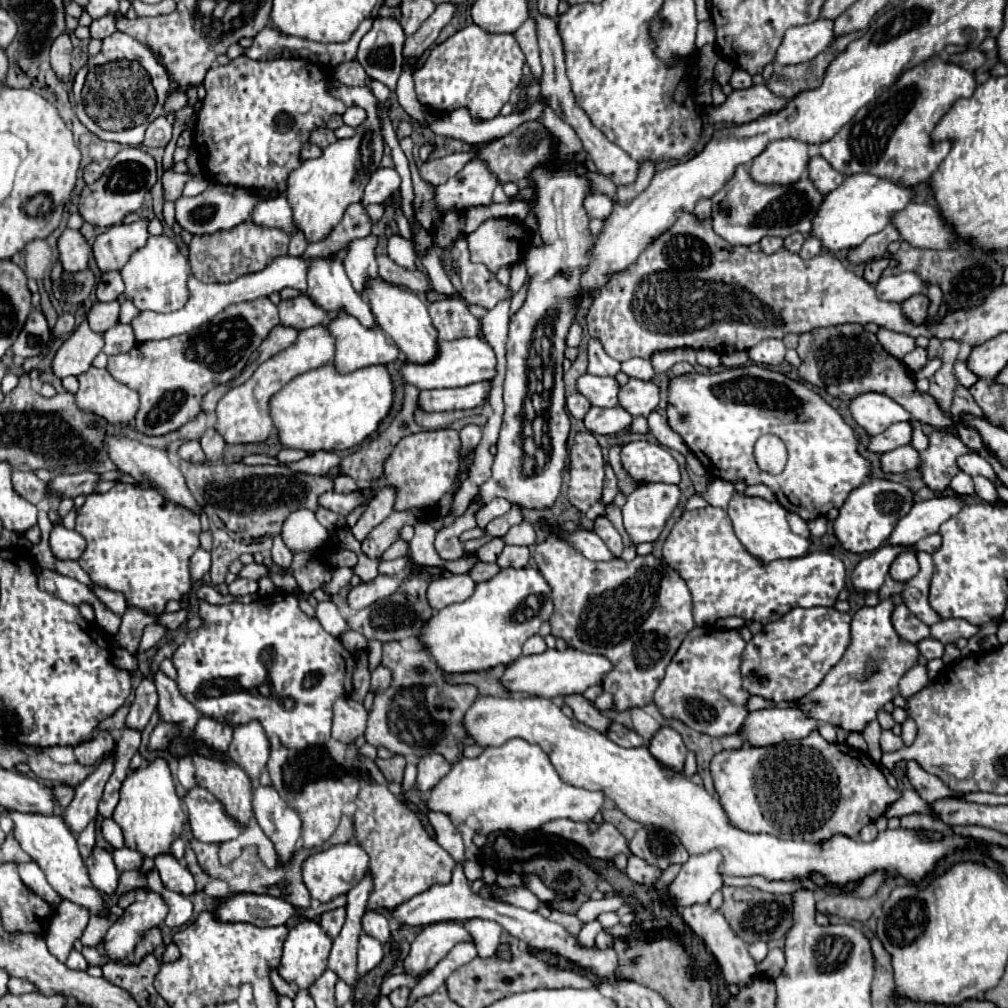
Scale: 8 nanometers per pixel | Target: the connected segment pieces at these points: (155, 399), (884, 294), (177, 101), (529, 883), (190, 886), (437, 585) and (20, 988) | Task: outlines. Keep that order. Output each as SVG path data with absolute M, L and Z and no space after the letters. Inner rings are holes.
M269 298L227 306L209 324L181 336L137 344L133 350L109 356L109 374L135 390L141 398L135 430L147 436L169 434L197 418L203 396L219 384L241 374L249 356L279 324L277 306ZM253 332L253 334L251 334Z
M903 272L897 276L879 278L875 290L877 290L879 298L885 298L885 302L899 302L901 304L901 302L905 302L905 298L925 292L925 284L917 274Z
M184 92L169 94L164 104L165 114L174 113L187 105L187 95Z
M525 874L523 878L525 878L525 886L527 886L539 900L543 900L543 902L551 902L551 900L553 900L555 894L541 882L539 876L535 876L535 874Z
M159 854L155 858L155 868L167 890L187 894L187 896L195 892L195 880L191 872L185 866L181 866L171 854Z
M451 576L429 582L429 606L433 610L441 610L449 604L467 600L475 590L475 582L469 576Z
M9 978L9 992L11 994L27 994L27 992L33 992L35 986L27 980L21 980L21 978Z

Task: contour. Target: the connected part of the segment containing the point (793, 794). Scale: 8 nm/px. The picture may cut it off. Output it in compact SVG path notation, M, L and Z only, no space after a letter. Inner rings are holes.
M817 730L799 742L719 752L711 760L711 776L733 826L785 840L819 842L833 834L857 838L865 824L875 822L901 796L889 788L869 754L847 744L831 744Z

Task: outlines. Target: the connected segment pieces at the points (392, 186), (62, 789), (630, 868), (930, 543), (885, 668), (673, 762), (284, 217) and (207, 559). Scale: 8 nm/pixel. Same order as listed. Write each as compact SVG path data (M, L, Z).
M377 168L365 186L363 204L383 204L393 194L399 192L401 178L395 168Z
M61 784L53 786L53 798L61 810L65 810L69 806L69 802L73 800L73 794L75 794L75 788L71 788L71 786L61 786Z
M631 856L631 858L629 858L629 864L627 864L625 874L627 874L631 880L639 882L639 884L653 886L653 884L661 878L663 870L657 870L657 866L649 866L649 862L645 862L643 858Z
M931 534L931 536L927 536L927 538L921 538L913 548L933 554L939 546L941 546L941 536L939 536L939 534Z
M881 600L877 606L863 606L855 612L851 622L851 644L847 646L841 662L829 670L821 686L811 690L805 698L795 702L795 708L813 714L817 722L843 726L849 732L861 732L883 710L887 702L897 696L899 678L917 664L919 650L915 644L897 636L891 624L891 600Z
M661 728L653 736L649 750L657 758L657 762L661 762L661 766L669 766L671 770L677 770L677 774L683 772L687 748L685 748L679 732L675 732L673 728Z
M275 196L271 200L261 200L253 208L251 220L257 222L257 226L269 226L269 228L279 228L285 230L287 234L295 232L295 224L291 218L291 208L287 204L287 198Z
M199 548L193 554L193 558L189 560L189 574L193 574L193 584L197 584L203 578L203 574L209 570L209 566L211 566L211 554L205 552L203 548Z

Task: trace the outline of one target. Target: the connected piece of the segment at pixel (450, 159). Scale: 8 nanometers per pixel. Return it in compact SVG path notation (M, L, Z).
M473 148L471 152L459 152L459 154L449 154L445 158L435 158L435 160L427 160L421 164L419 174L427 184L443 184L447 182L451 176L455 176L465 162L469 162L471 158L477 158L477 150Z

